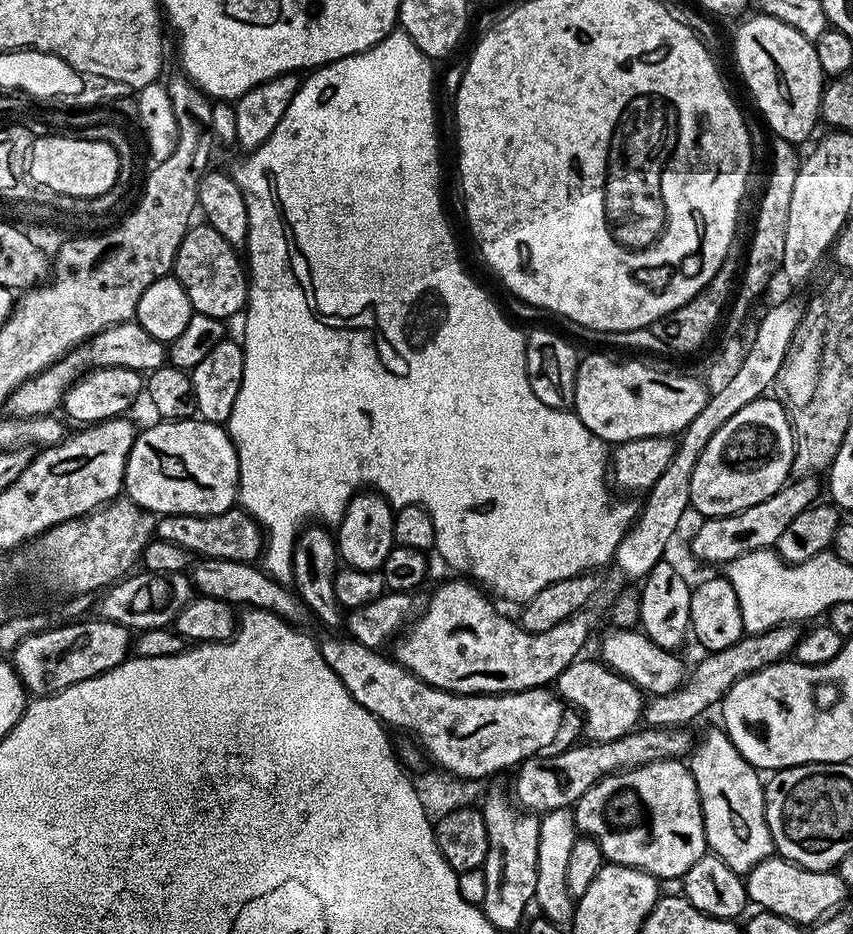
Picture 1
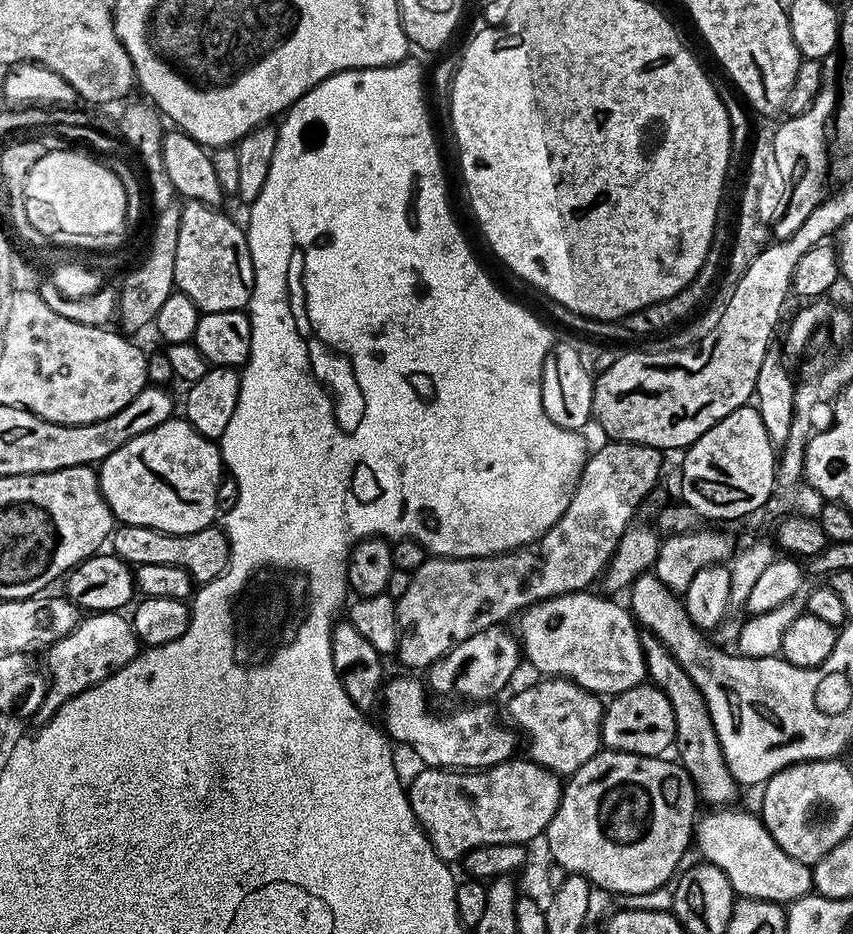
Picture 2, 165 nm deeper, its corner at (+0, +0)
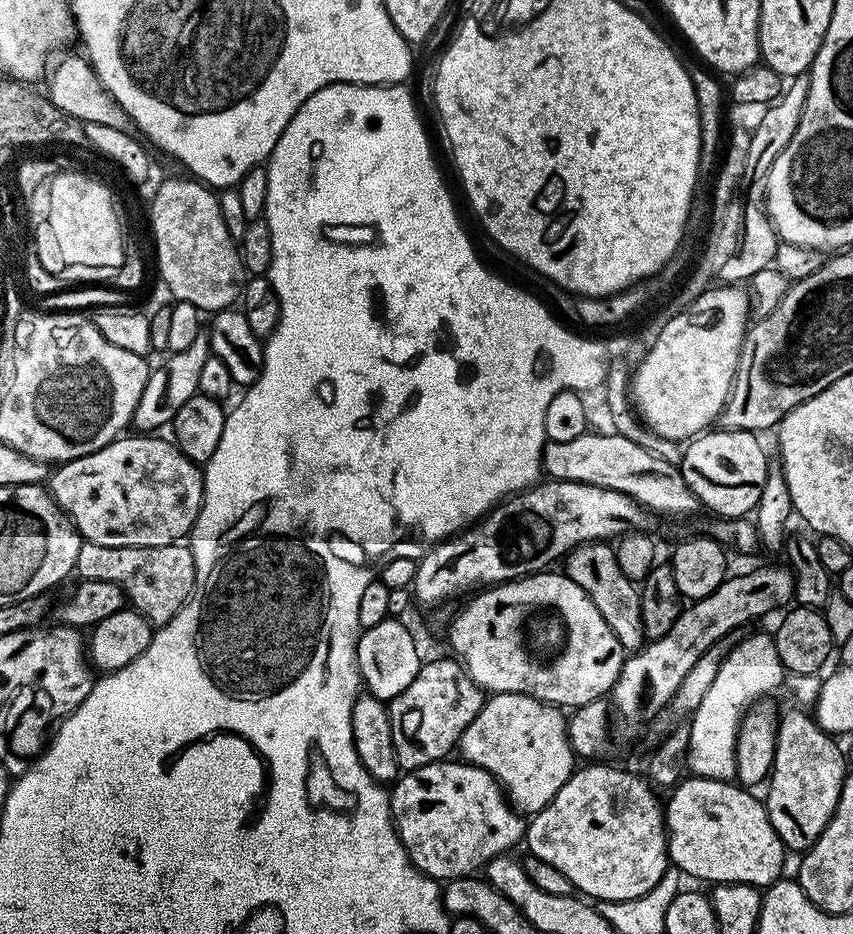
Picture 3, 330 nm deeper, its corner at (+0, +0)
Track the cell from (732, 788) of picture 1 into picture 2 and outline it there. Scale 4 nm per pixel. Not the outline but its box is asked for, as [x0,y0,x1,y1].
[640,630,738,806]

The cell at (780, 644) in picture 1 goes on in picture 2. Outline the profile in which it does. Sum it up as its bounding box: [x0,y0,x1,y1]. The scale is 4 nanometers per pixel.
[600,682,676,757]

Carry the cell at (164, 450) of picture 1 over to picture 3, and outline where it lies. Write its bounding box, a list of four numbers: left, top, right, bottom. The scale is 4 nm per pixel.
[50,434,204,546]

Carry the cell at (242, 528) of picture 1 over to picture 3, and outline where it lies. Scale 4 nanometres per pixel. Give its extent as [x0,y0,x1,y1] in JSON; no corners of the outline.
[74,542,196,626]

